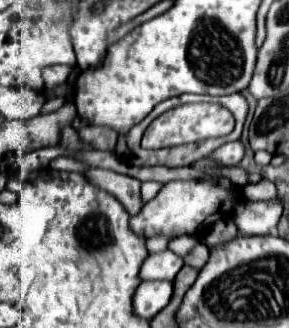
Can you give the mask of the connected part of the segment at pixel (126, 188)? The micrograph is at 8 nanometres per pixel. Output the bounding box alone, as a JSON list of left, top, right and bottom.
[86,168,144,216]

